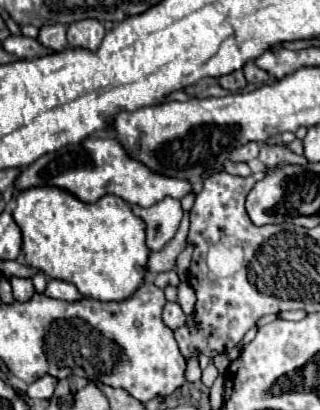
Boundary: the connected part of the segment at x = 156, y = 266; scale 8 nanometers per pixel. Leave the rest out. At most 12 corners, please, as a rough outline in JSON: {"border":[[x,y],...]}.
{"border":[[168,243],[154,251],[148,263],[152,273],[172,271],[184,243]]}

